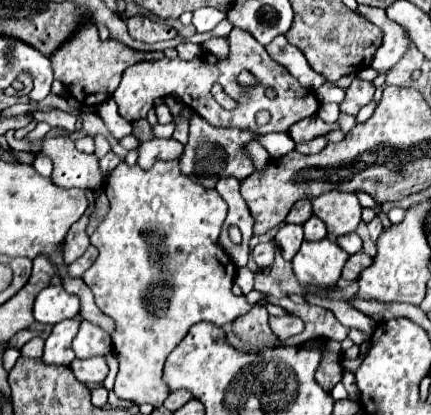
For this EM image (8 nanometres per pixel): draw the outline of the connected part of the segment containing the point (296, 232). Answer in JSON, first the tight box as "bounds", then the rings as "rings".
{"bounds":[274,225,304,261],"rings":[[[282,225],[274,237],[276,245],[280,247],[280,253],[286,261],[292,261],[292,257],[298,253],[302,241],[304,241],[304,231],[300,225]]]}

